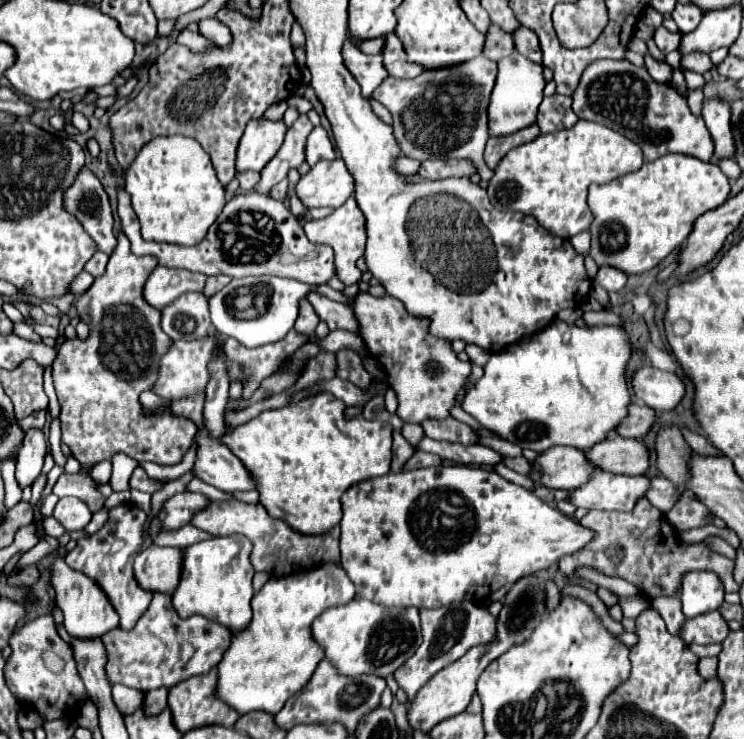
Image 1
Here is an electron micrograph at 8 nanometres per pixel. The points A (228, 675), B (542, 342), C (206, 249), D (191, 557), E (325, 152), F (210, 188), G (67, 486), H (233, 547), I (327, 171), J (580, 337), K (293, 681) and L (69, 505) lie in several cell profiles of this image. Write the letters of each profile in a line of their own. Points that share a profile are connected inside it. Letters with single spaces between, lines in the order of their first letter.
A K
B J
C
D H
E
F
G
I
L

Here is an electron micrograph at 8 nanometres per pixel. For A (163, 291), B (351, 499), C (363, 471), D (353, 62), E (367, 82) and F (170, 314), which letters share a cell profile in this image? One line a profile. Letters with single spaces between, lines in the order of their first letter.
A
B
C
D E
F

